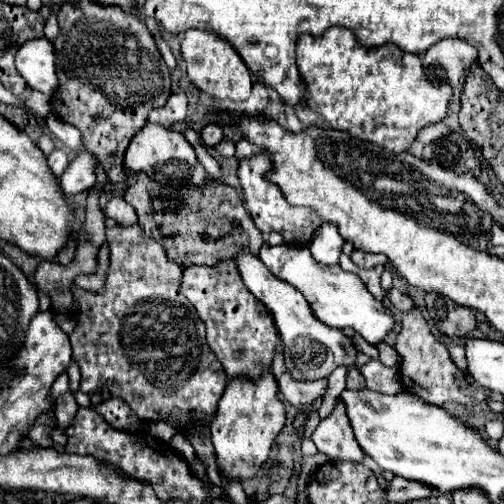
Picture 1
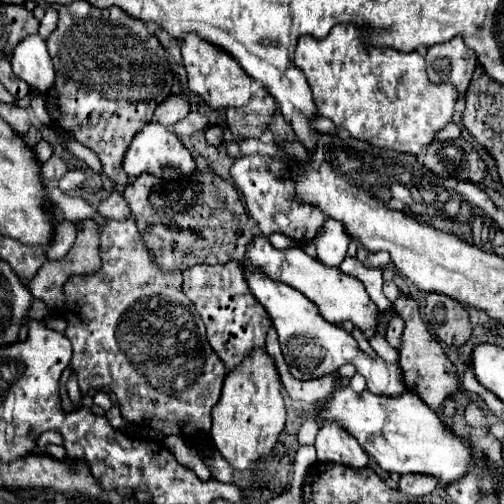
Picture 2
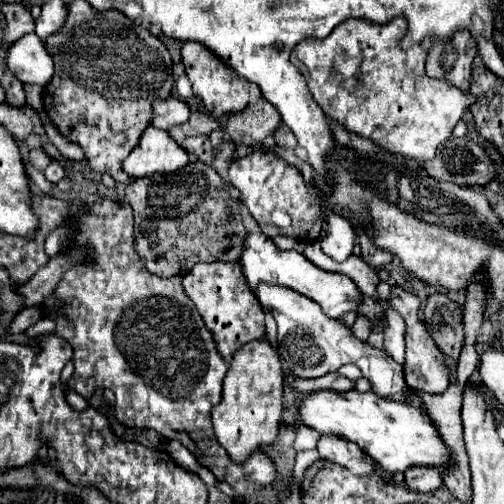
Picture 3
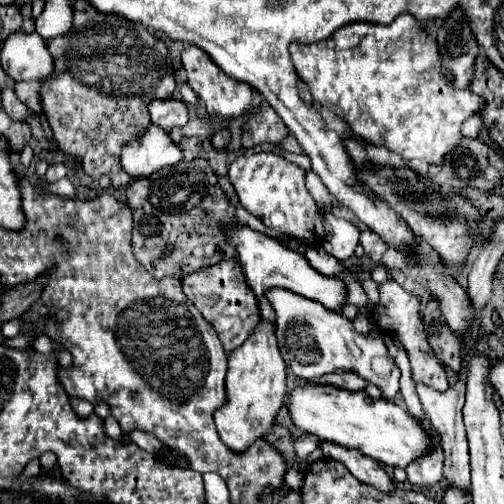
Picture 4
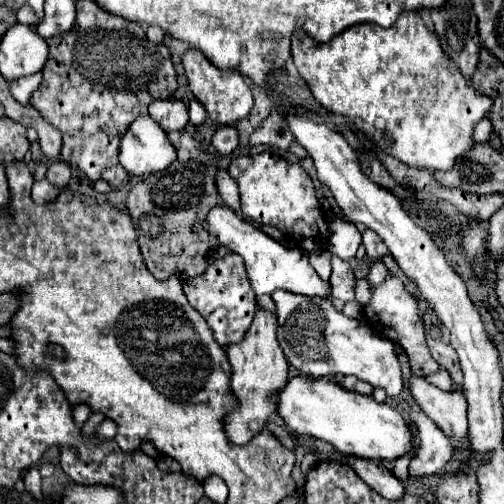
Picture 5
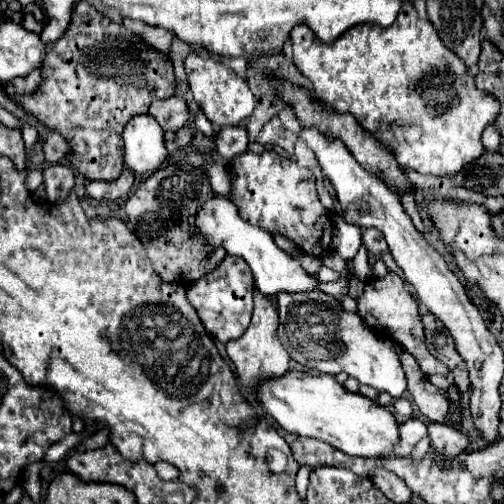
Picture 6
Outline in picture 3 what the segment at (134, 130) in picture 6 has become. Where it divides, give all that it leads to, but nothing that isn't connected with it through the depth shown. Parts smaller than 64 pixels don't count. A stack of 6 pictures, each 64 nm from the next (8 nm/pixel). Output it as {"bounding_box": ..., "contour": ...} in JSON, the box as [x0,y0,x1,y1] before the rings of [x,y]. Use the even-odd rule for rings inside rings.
{"bounding_box":[124,126,188,178],"contour":[[[148,126],[138,146],[124,160],[124,172],[132,178],[154,172],[174,172],[188,164],[186,150],[176,144],[168,132]]]}

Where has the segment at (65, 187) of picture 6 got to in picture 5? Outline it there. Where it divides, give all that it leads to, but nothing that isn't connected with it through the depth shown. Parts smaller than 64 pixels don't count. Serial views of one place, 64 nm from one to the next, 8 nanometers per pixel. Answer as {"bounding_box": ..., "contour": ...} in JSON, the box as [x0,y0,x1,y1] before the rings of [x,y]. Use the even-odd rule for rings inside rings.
{"bounding_box":[46,162,72,188],"contour":[[[54,162],[54,164],[50,164],[50,168],[48,168],[48,172],[46,172],[46,180],[48,180],[50,184],[58,186],[58,188],[68,186],[70,176],[72,176],[70,166],[64,164],[64,162]]]}

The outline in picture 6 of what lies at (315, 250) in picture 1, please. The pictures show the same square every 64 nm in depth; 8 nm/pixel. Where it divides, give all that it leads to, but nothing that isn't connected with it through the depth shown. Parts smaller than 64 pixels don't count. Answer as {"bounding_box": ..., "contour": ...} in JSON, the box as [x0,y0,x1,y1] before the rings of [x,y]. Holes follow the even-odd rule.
{"bounding_box":[332,216,362,262],"contour":[[[342,216],[334,218],[334,238],[332,250],[350,262],[362,244],[362,230],[356,224],[348,224]]]}

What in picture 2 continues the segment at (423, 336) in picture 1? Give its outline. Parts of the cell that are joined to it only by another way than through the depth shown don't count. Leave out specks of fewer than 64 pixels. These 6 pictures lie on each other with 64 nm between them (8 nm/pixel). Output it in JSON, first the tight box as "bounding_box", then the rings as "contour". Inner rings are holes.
{"bounding_box":[394,294,460,410],"contour":[[[400,294],[394,302],[394,308],[406,322],[404,336],[402,336],[402,348],[400,348],[400,366],[402,366],[402,374],[404,374],[404,384],[412,392],[416,392],[432,410],[436,410],[444,398],[452,396],[460,388],[456,368],[448,360],[442,344],[428,332],[426,324],[420,318],[420,310],[418,310],[418,304],[414,298]]]}

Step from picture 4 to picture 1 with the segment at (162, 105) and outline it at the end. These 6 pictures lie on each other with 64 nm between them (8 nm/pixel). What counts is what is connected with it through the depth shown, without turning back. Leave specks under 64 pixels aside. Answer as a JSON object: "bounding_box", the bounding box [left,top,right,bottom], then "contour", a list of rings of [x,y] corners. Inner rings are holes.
{"bounding_box":[160,94,186,124],"contour":[[[172,94],[160,112],[164,112],[166,124],[182,122],[186,118],[186,96],[184,94]]]}

